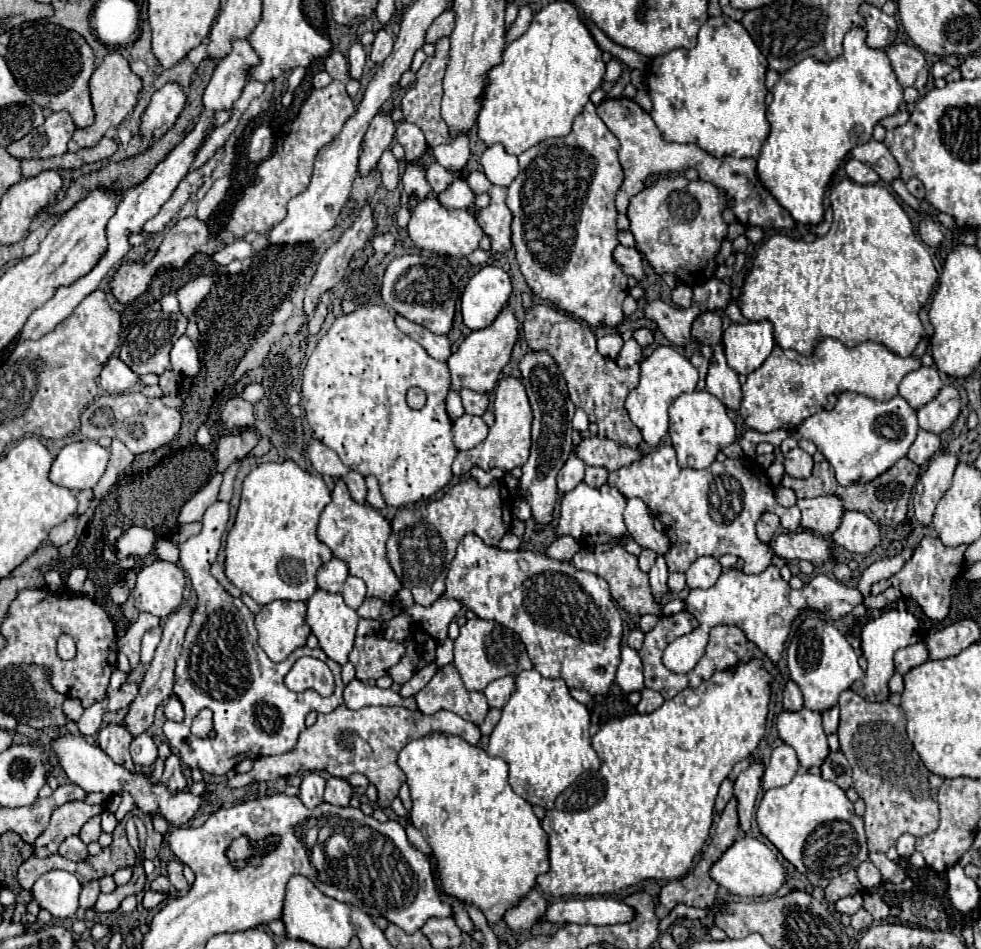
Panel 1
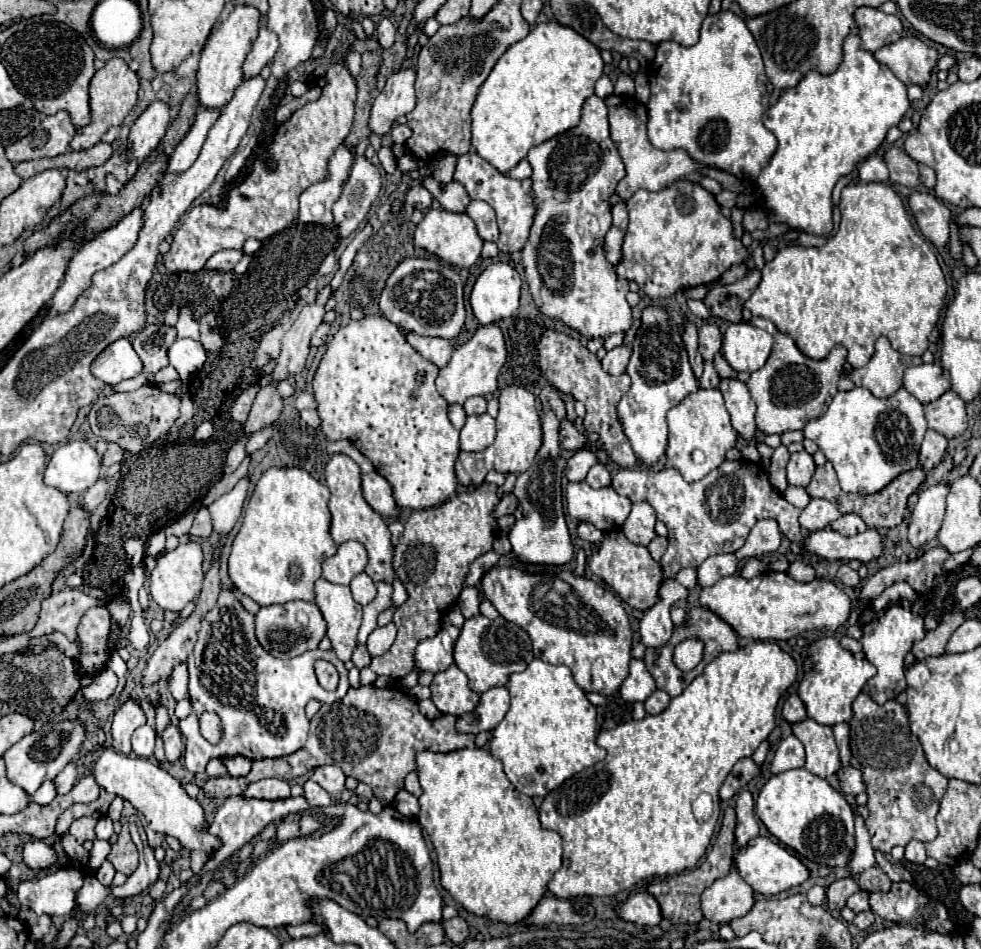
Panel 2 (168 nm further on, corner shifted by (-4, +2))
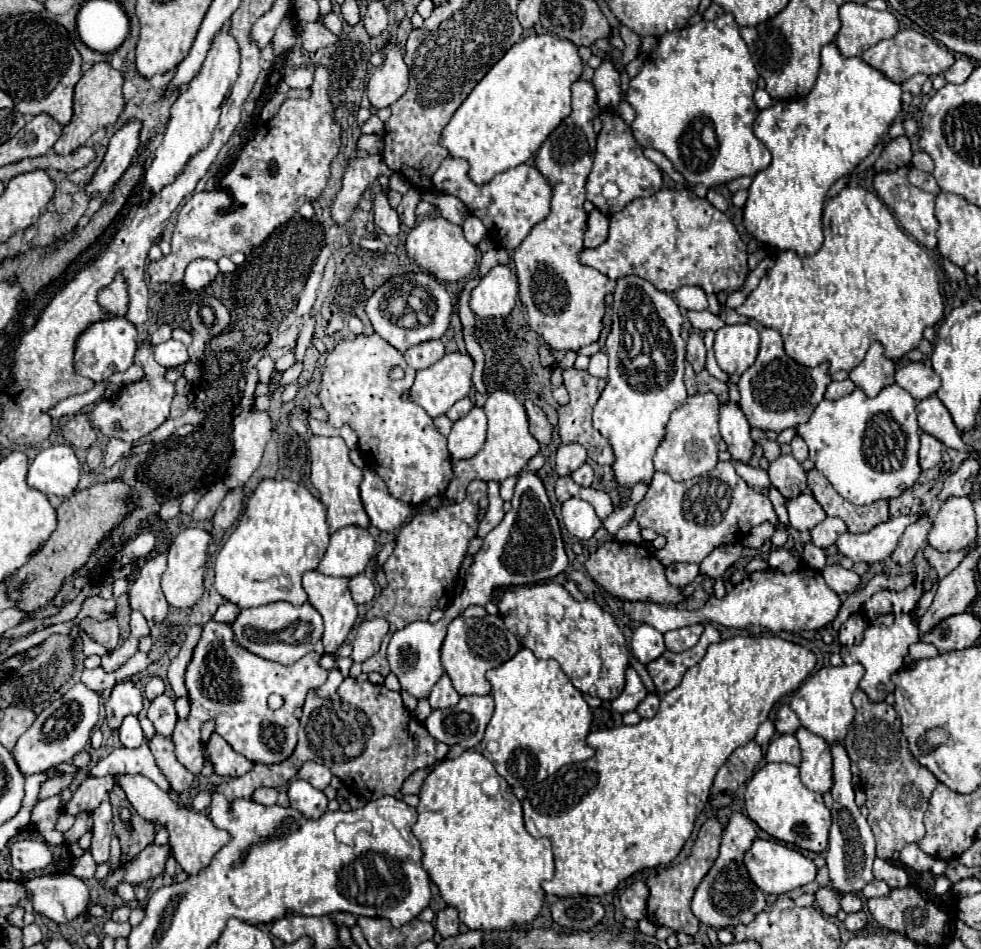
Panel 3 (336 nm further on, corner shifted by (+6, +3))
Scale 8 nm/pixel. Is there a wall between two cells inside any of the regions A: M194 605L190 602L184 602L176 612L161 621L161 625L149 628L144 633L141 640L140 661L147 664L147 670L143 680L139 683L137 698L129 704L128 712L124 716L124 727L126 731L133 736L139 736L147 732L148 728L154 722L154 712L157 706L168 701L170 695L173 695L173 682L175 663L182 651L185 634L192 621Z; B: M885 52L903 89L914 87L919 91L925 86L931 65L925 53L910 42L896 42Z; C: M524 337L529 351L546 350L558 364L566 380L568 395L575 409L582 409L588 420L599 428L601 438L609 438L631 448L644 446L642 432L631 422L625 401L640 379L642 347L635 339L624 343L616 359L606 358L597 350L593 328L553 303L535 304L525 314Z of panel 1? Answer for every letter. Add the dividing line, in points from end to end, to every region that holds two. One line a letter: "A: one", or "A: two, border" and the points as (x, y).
A: two, border (161, 625), (160, 640), (156, 644), (153, 656), (148, 664)
B: one
C: two, border (615, 359), (622, 366), (639, 362)

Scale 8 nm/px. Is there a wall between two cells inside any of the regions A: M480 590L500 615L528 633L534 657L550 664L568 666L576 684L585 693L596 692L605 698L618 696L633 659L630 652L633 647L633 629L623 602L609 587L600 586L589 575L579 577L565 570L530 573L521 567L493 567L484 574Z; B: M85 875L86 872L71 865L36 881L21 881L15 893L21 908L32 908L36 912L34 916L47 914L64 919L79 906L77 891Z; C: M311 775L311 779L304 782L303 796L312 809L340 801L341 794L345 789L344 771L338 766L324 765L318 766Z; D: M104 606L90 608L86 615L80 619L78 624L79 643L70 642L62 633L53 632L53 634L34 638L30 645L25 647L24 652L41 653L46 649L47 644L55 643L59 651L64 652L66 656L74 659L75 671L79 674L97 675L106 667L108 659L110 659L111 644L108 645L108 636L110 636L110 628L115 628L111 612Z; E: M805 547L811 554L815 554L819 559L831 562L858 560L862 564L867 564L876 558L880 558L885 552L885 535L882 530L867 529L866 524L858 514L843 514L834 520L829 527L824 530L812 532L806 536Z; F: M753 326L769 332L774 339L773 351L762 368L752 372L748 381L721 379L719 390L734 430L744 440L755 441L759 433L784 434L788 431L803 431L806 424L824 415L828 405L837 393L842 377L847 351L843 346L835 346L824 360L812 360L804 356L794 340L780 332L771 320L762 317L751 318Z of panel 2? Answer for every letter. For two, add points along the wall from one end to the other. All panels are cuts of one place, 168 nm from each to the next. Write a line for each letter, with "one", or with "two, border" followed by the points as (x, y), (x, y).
A: one
B: one
C: two, border (310, 779), (313, 779), (333, 801)
D: one
E: two, border (829, 527), (844, 535), (853, 535), (867, 529)
F: two, border (746, 383), (747, 391), (756, 408), (754, 420), (756, 429), (759, 432)

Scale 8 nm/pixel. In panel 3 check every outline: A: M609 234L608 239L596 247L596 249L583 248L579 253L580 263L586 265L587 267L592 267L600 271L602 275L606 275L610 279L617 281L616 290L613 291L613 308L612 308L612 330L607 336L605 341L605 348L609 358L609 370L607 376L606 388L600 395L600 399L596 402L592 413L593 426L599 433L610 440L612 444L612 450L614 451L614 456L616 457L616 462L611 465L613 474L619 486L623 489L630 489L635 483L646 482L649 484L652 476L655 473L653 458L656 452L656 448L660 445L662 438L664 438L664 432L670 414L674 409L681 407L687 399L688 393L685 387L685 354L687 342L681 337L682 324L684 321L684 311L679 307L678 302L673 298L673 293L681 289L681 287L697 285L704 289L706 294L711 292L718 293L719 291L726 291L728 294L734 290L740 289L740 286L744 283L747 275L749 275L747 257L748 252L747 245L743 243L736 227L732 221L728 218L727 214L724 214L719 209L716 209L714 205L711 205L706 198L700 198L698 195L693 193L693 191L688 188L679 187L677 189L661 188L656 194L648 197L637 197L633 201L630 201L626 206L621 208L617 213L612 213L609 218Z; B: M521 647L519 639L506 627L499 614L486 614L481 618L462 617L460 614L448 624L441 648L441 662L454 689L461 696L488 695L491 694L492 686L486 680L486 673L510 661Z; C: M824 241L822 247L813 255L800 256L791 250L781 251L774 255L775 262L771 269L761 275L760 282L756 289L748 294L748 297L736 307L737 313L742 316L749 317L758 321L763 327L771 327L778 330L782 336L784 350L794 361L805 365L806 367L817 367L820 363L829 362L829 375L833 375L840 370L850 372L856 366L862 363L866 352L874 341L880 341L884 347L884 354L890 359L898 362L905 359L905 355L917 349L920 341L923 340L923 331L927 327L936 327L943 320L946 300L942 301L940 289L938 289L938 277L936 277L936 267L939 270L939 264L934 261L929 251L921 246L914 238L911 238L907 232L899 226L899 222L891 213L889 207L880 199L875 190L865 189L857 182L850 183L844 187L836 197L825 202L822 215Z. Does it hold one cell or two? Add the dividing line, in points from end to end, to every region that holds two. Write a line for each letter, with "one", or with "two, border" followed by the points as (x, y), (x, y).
A: two, border (617, 282), (623, 276), (634, 274), (648, 280), (660, 290), (671, 295)
B: one
C: one

